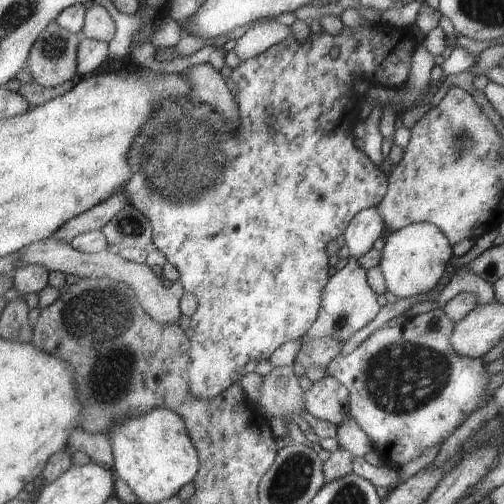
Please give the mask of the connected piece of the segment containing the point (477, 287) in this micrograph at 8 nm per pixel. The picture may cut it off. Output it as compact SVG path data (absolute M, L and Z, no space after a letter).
M460 267L434 301L435 309L442 309L449 300L459 293L476 295L479 304L483 305L496 301L493 285L479 274L466 271L466 267Z

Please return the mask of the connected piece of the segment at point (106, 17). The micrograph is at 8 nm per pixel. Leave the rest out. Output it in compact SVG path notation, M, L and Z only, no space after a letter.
M95 1L87 5L83 36L108 44L114 40L115 32L115 19L109 10Z

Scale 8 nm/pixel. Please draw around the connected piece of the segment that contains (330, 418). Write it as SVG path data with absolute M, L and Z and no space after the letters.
M327 375L314 381L312 387L306 390L304 398L305 410L337 427L351 414L348 389L333 376Z

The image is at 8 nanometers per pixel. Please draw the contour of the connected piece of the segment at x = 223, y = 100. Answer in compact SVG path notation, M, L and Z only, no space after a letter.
M204 63L183 70L189 82L191 96L212 105L228 122L231 129L237 129L239 110L235 94L229 89L226 78L213 63Z

